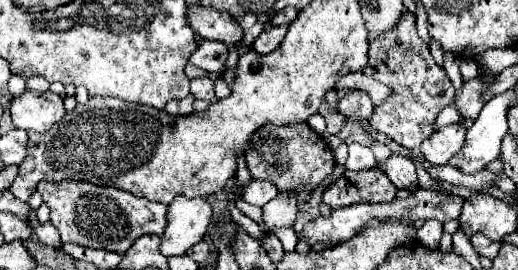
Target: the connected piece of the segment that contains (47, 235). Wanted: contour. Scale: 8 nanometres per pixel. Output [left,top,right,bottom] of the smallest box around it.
[29,210,62,248]

